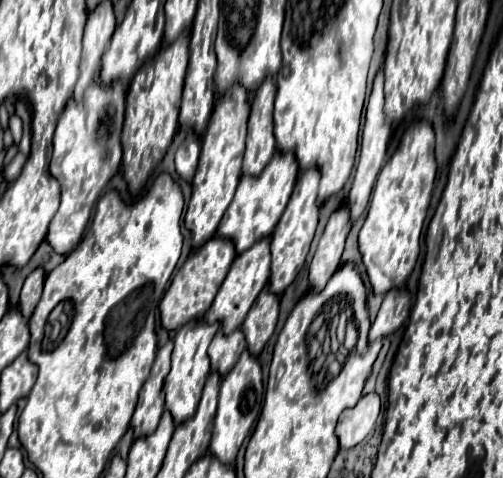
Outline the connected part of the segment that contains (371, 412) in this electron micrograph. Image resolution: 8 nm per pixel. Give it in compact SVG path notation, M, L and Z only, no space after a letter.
M376 393L364 395L356 407L346 409L340 415L338 427L336 427L336 437L340 441L342 449L352 449L360 441L368 437L368 433L376 427L376 419L380 413L380 397Z

